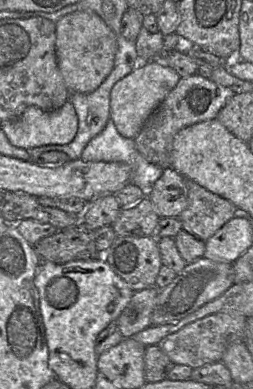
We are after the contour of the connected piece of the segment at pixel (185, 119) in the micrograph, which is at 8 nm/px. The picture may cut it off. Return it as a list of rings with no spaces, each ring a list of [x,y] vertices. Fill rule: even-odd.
[[[203,75],[181,77],[166,98],[150,114],[134,138],[138,152],[150,163],[165,169],[171,167],[174,136],[183,128],[198,122],[216,119],[218,112],[235,93]]]

